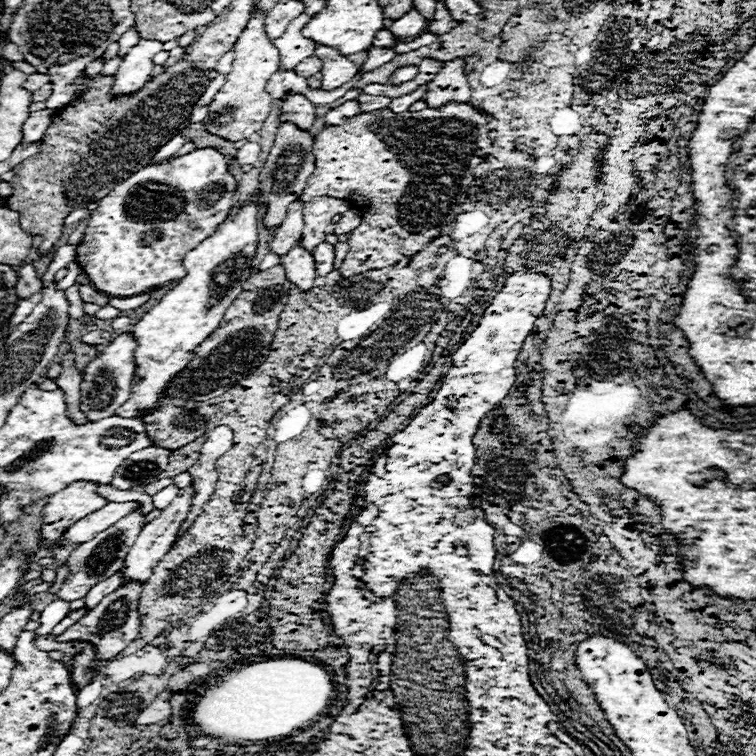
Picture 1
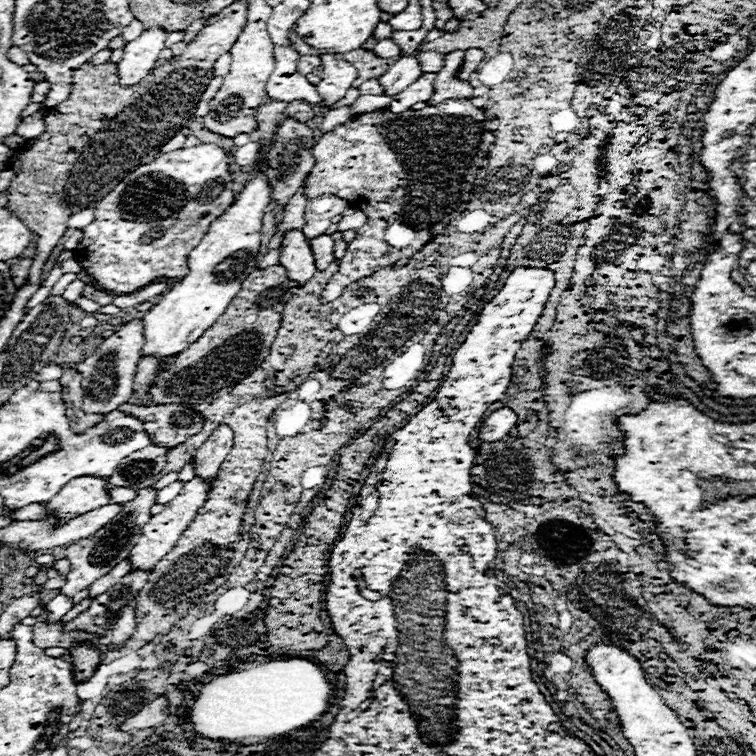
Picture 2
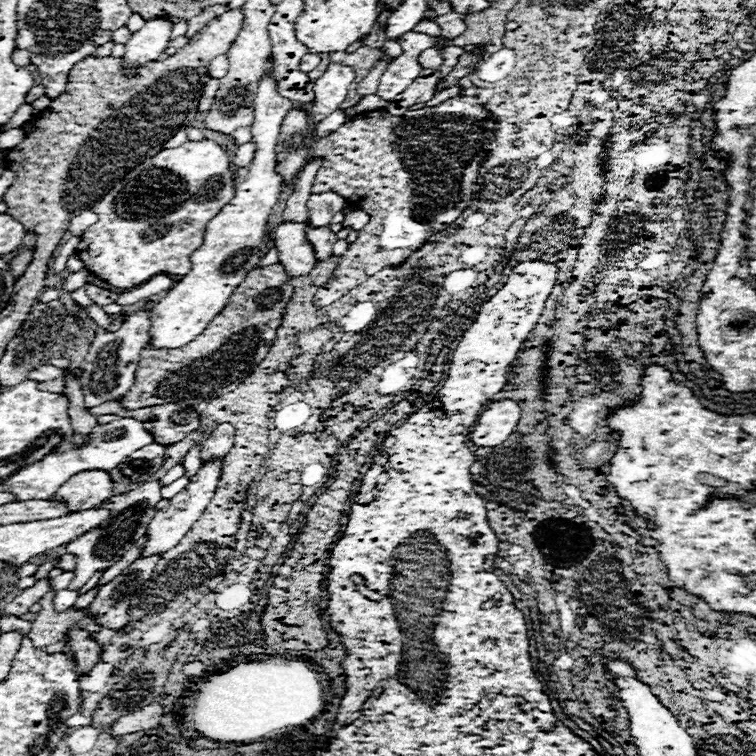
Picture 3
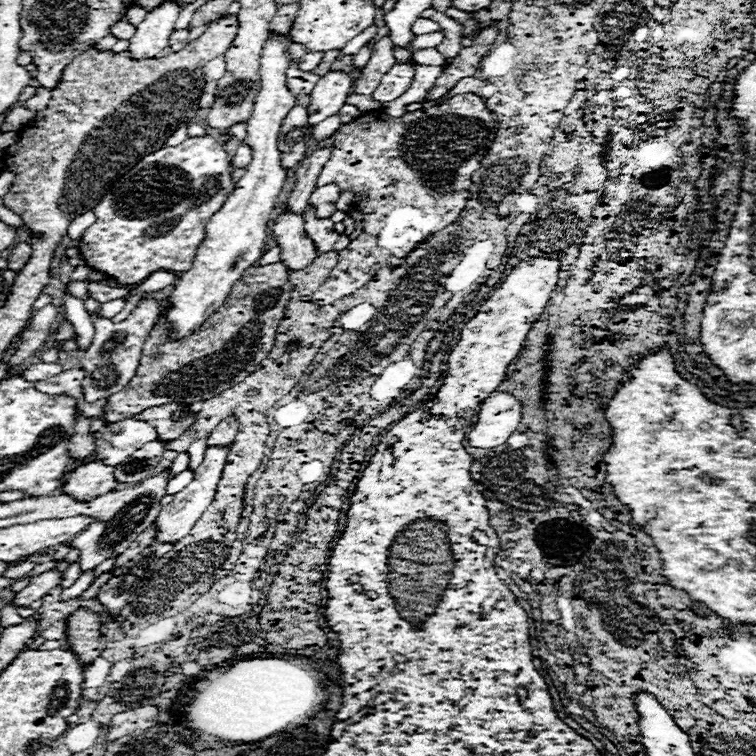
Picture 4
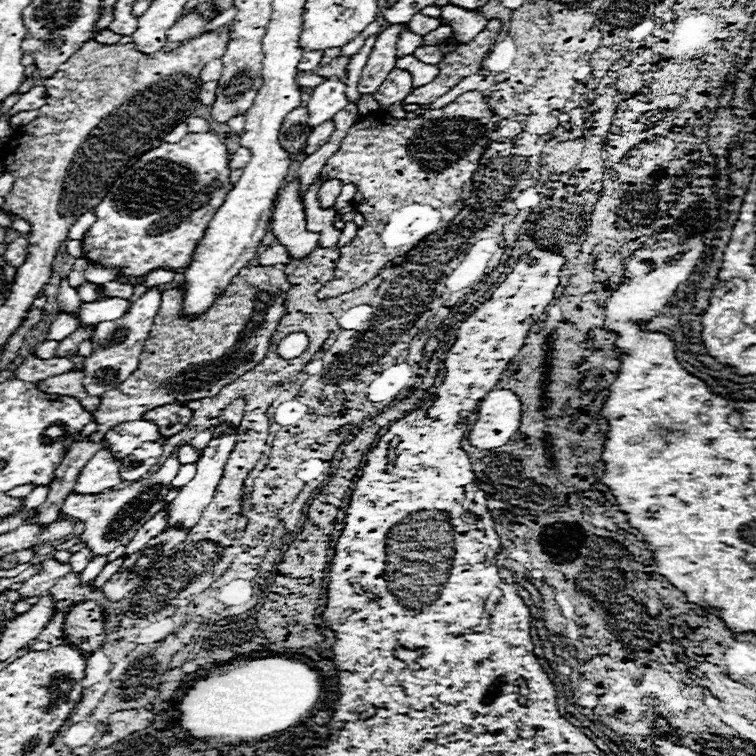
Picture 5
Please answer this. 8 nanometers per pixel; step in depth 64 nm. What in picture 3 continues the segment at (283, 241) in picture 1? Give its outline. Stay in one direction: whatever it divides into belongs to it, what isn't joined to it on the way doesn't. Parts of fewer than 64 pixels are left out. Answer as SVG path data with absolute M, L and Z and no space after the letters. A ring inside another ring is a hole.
M312 158L310 162L312 162L310 166L306 166L304 170L300 170L300 176L296 180L296 186L294 186L294 192L286 200L286 210L284 210L284 220L286 222L300 222L300 224L304 224L308 220L306 202L310 198L310 188L312 188L316 170L320 166L320 160Z

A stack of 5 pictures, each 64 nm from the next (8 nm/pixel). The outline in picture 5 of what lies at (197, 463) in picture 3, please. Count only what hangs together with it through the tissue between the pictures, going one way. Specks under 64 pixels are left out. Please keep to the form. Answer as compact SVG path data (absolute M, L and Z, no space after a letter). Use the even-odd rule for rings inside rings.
M208 428L208 430L204 430L204 432L200 432L200 434L196 434L196 438L192 438L192 442L190 442L190 446L194 448L194 450L198 450L198 452L202 452L206 446L208 446L208 442L212 440L212 432L214 432L214 428Z

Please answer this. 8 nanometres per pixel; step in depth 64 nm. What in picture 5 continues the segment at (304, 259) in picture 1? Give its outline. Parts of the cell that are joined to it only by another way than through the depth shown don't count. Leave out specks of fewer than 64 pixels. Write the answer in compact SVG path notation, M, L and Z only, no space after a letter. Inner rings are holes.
M298 180L290 182L278 194L272 210L272 234L296 262L312 254L318 244L318 234L306 230L304 206L298 198Z

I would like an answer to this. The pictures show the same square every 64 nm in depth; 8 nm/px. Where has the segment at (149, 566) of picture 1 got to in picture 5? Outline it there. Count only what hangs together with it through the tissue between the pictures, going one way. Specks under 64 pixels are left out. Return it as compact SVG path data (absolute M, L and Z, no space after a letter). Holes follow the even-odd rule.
M230 432L230 434L224 436L224 438L212 440L212 442L204 448L202 458L198 460L196 476L178 492L178 496L176 496L176 498L170 502L170 506L168 506L168 526L192 528L192 526L200 520L202 512L206 510L206 506L208 506L208 504L212 502L212 498L214 498L216 486L218 486L218 482L220 482L220 478L222 478L222 472L224 472L224 464L226 464L226 460L228 460L228 456L230 456L234 444L236 444L236 432Z

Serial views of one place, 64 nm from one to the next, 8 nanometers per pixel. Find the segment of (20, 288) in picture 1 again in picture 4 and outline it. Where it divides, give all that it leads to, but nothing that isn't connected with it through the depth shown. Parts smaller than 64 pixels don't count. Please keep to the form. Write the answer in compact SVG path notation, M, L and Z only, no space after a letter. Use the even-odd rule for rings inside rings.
M26 242L16 244L16 246L12 248L10 258L8 258L8 266L10 266L10 270L18 274L18 272L24 268L24 264L28 262L30 256L32 256L32 248L30 248L30 244L26 244Z

